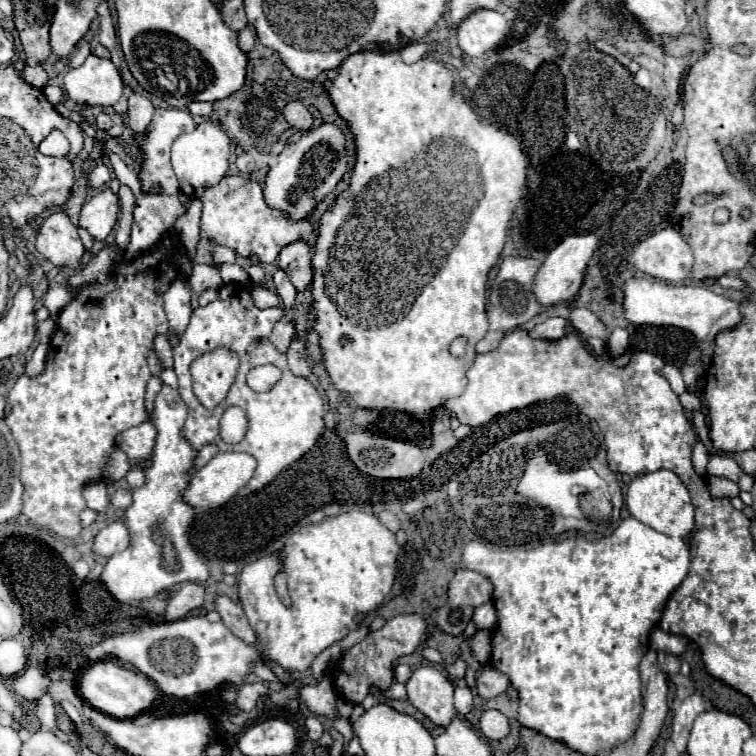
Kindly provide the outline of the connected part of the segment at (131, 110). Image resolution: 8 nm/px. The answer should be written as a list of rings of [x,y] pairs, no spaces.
[[[134,93],[128,99],[128,125],[136,135],[144,135],[148,123],[152,121],[152,113],[154,113],[154,107],[146,97]]]

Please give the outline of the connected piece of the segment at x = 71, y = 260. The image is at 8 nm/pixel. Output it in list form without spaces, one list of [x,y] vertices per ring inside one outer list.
[[[52,211],[42,221],[36,237],[36,251],[58,267],[80,269],[84,245],[76,225],[72,225],[64,211]]]

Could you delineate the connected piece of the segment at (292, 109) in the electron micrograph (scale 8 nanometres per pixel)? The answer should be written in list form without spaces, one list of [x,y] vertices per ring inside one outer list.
[[[290,101],[284,107],[284,117],[288,119],[288,123],[300,131],[310,131],[312,129],[312,115],[308,111],[308,107],[300,101]]]

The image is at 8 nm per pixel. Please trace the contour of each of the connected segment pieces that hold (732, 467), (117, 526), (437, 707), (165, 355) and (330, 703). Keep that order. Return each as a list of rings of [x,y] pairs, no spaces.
[[[712,455],[706,469],[708,469],[708,475],[728,477],[732,481],[738,481],[740,477],[740,467],[730,455]]]
[[[112,521],[102,527],[94,539],[94,553],[102,557],[112,557],[118,551],[124,551],[130,545],[128,527],[124,521]]]
[[[422,665],[414,669],[406,683],[408,699],[412,705],[430,717],[434,725],[448,725],[456,717],[454,709],[454,685],[450,679],[432,665]]]
[[[156,335],[154,337],[154,351],[158,355],[158,359],[162,361],[162,367],[172,367],[172,347],[166,335]]]
[[[330,679],[316,681],[312,685],[300,685],[298,687],[302,703],[308,707],[318,717],[338,717],[338,707],[336,707],[336,691]]]

